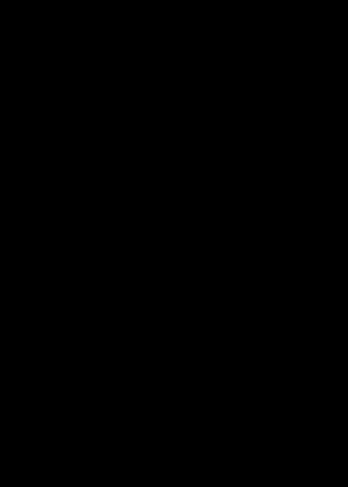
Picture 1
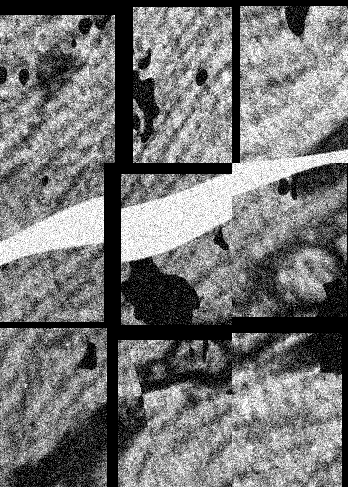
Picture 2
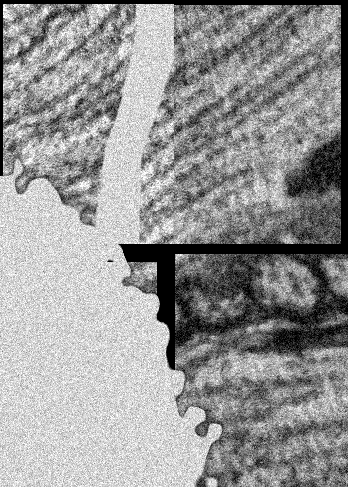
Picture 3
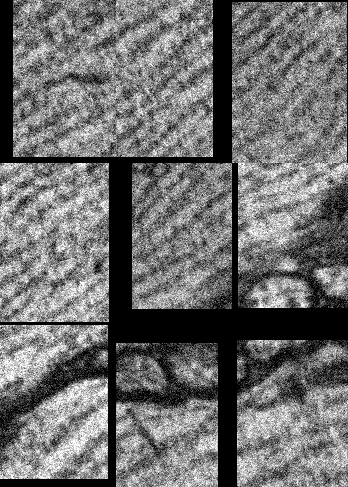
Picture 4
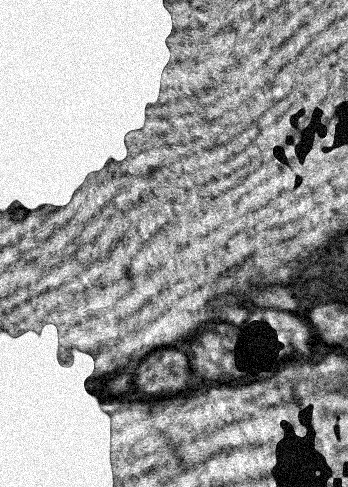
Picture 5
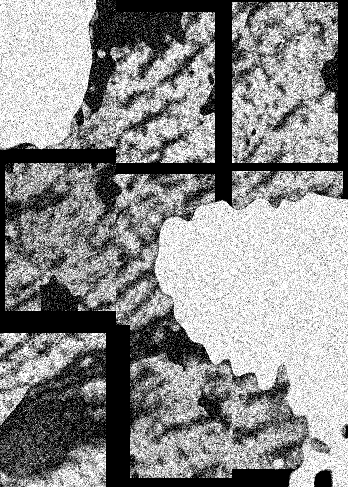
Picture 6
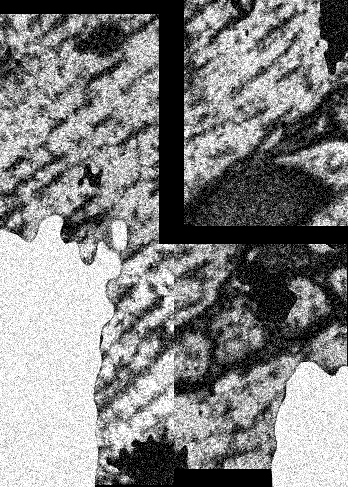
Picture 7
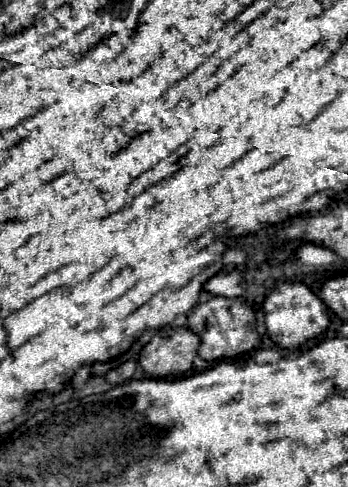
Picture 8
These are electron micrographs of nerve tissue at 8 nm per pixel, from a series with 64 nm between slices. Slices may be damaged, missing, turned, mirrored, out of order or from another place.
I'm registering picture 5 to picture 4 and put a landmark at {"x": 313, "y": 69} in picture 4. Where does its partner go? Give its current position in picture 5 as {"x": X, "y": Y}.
{"x": 347, "y": 80}

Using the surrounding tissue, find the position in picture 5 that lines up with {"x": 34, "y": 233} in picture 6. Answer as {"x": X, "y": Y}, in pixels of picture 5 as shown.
{"x": 36, "y": 239}

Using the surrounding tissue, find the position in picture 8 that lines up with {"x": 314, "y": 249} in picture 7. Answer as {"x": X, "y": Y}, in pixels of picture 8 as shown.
{"x": 316, "y": 257}

